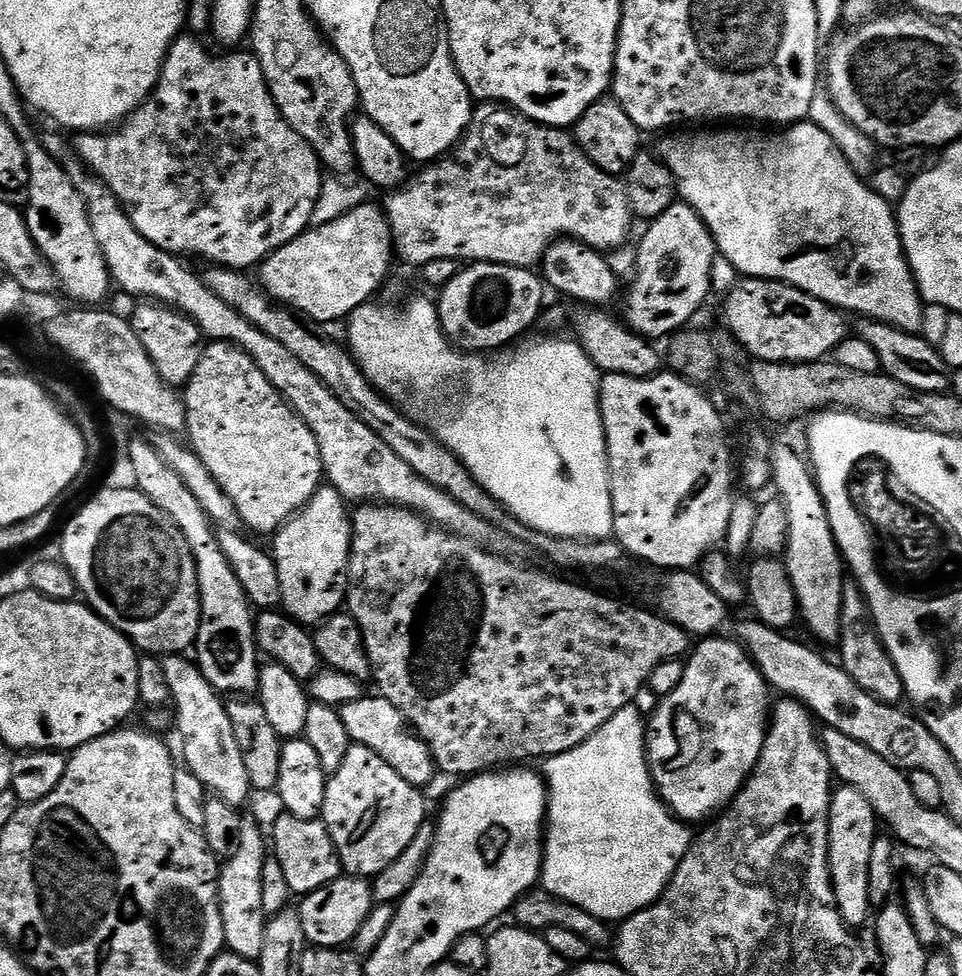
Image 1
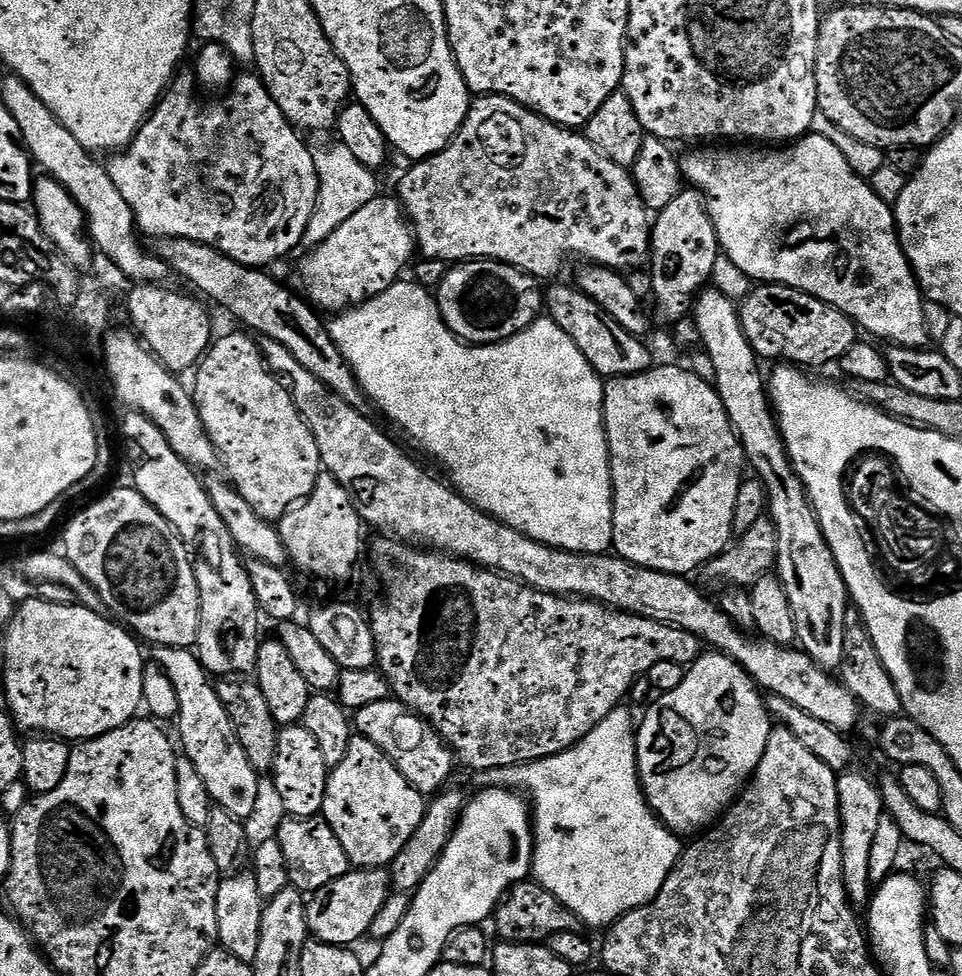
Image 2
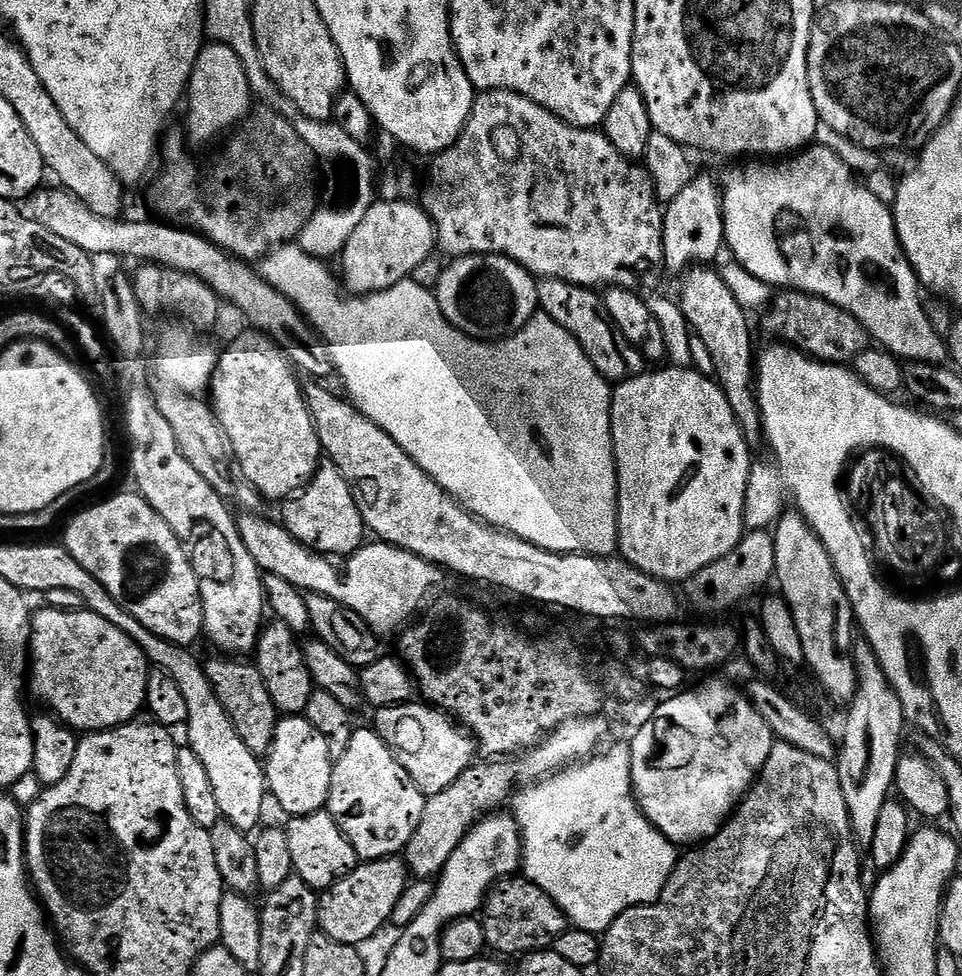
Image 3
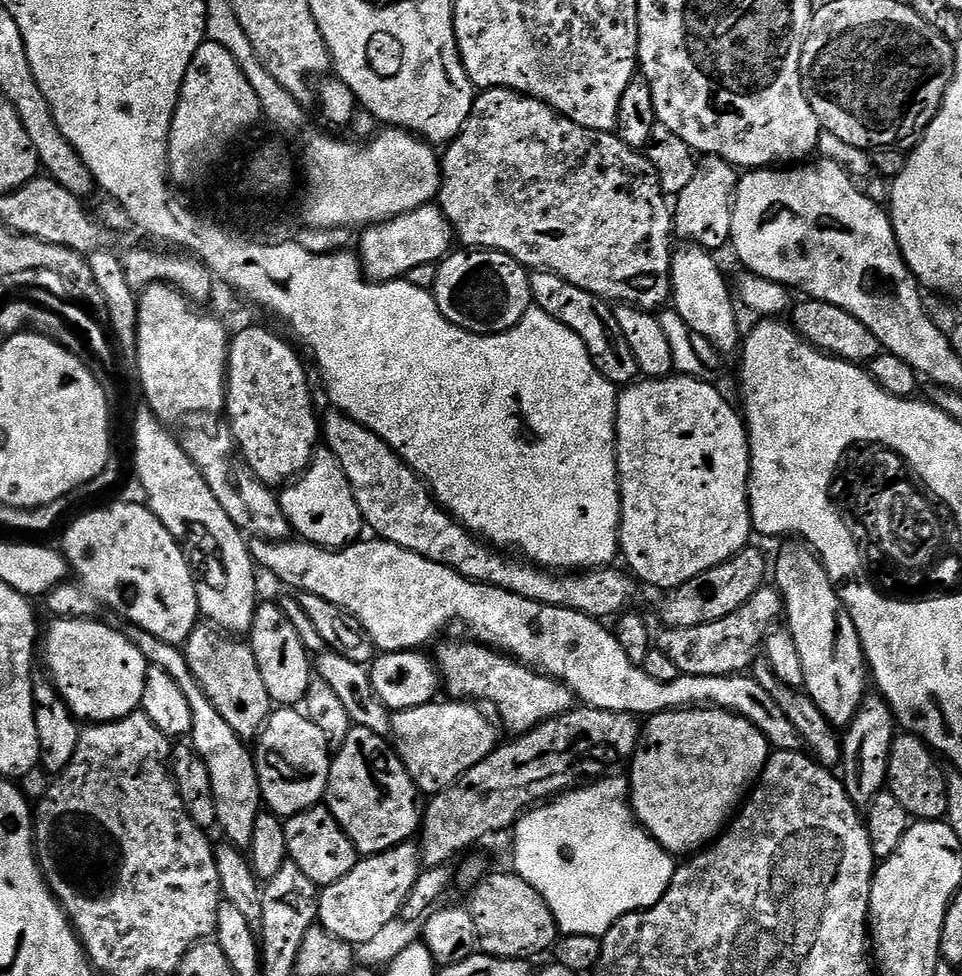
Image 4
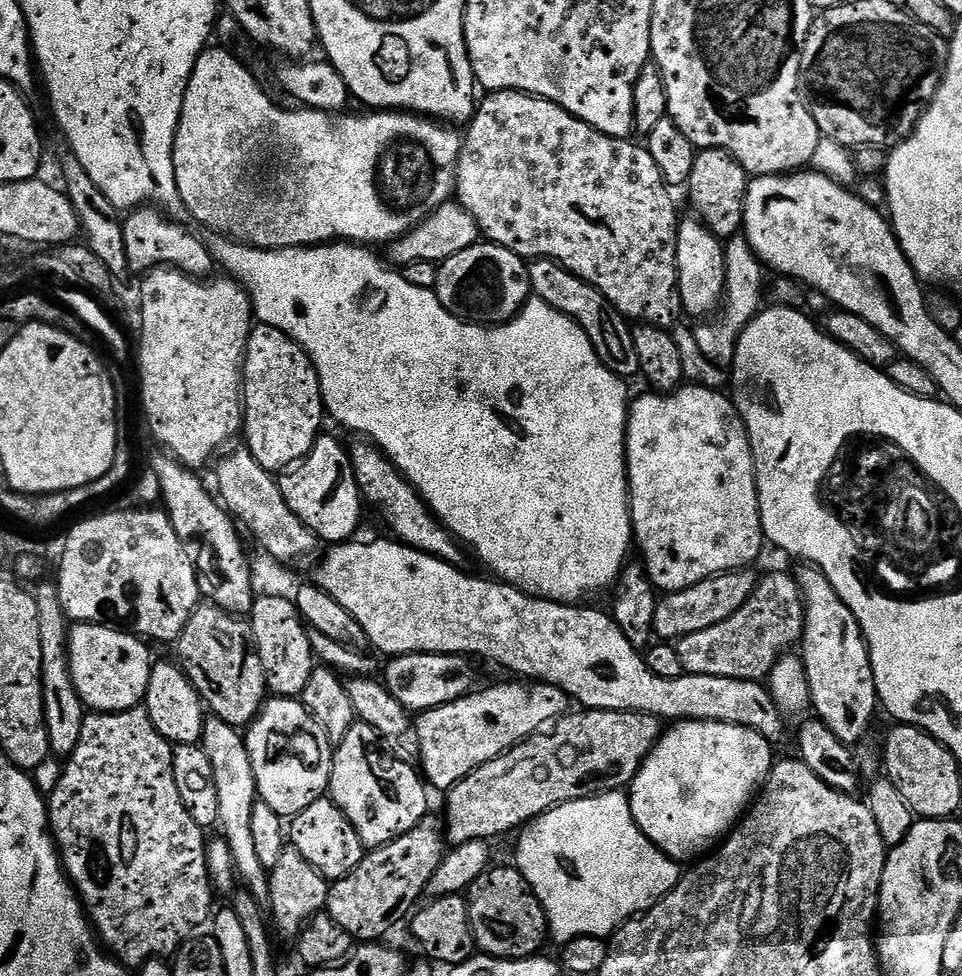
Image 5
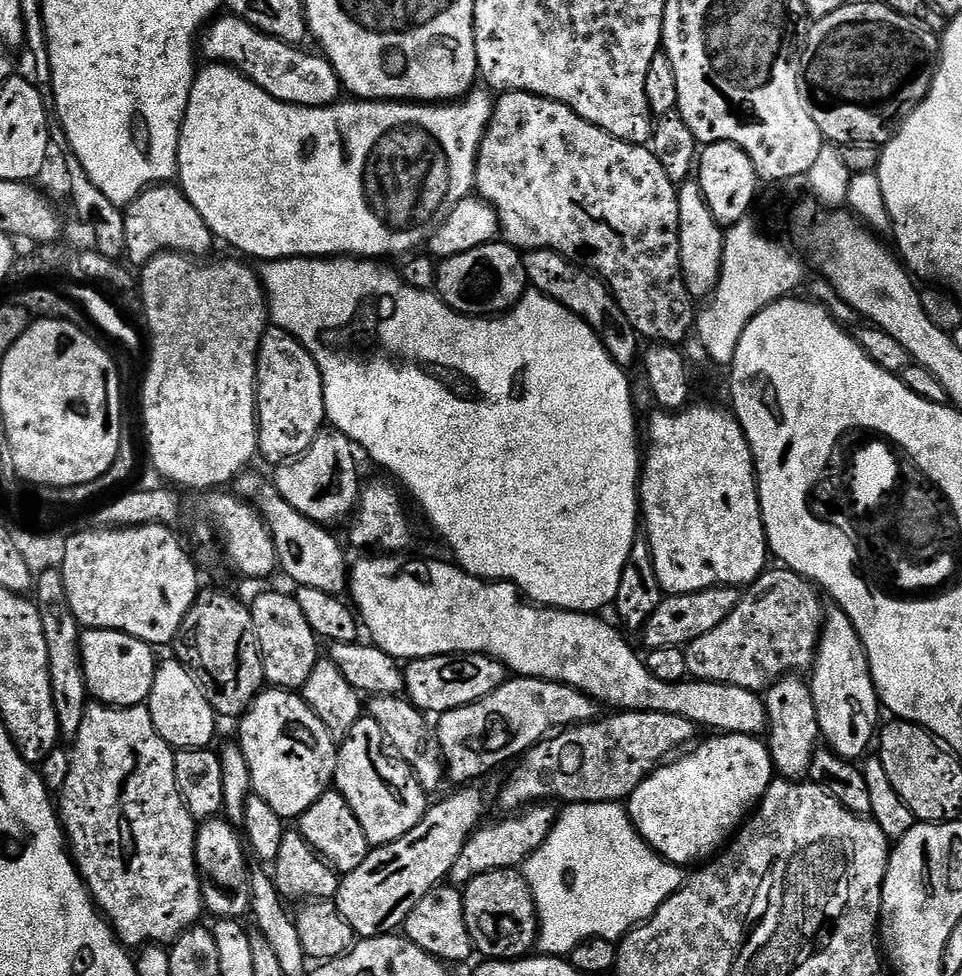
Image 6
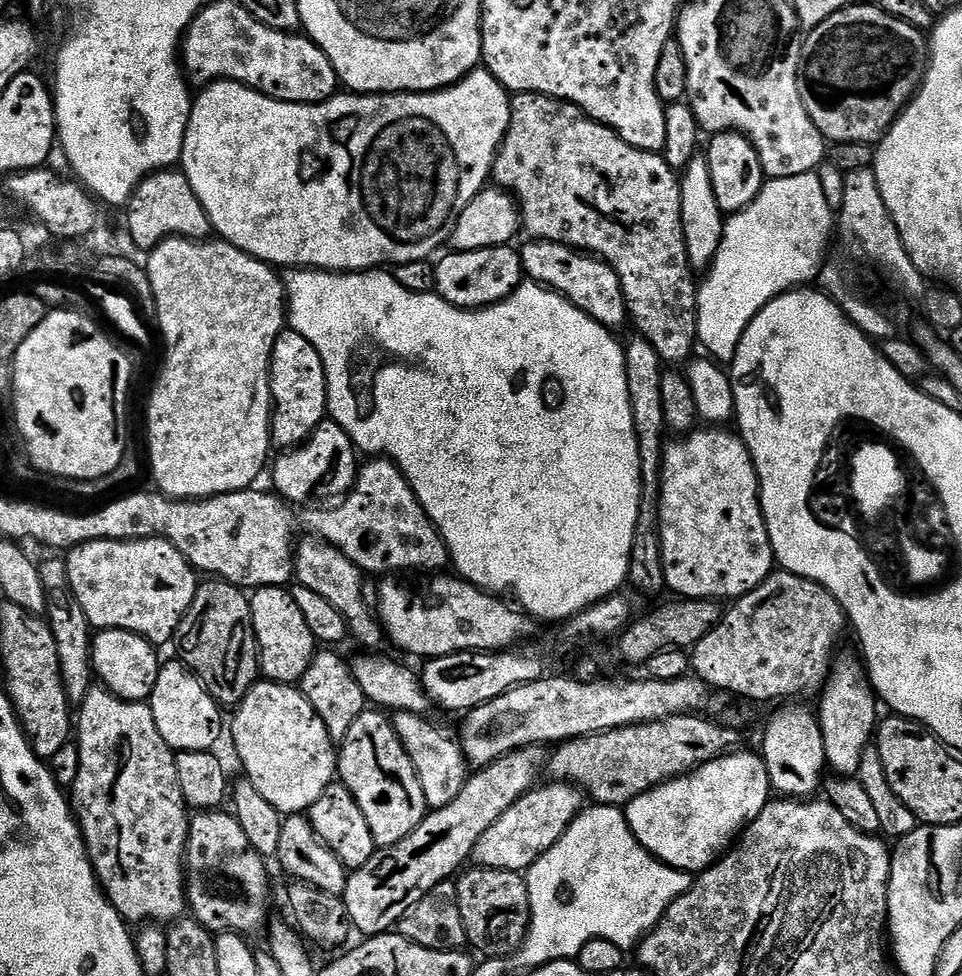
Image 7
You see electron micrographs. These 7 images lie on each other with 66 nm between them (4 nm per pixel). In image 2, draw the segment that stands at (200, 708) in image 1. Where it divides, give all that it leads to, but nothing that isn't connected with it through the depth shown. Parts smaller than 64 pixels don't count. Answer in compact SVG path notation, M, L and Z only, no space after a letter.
M159 646L151 649L151 659L162 670L166 670L166 678L174 682L174 690L178 694L178 725L180 724L180 744L183 755L194 762L194 767L198 769L198 775L202 782L206 782L206 790L210 790L210 798L213 805L222 810L226 810L234 818L246 821L251 816L257 815L256 803L260 800L260 780L261 773L250 766L250 758L246 758L246 750L242 750L242 742L234 734L234 726L222 706L222 702L216 693L216 685L213 677L200 664L200 657L196 655L192 648L161 648Z

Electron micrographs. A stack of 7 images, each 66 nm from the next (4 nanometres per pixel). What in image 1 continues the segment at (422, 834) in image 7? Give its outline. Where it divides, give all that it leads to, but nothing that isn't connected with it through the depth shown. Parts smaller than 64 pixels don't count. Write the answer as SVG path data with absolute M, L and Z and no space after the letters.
M342 874L334 882L314 890L299 901L304 939L313 948L343 949L353 943L373 907L371 883L363 876Z

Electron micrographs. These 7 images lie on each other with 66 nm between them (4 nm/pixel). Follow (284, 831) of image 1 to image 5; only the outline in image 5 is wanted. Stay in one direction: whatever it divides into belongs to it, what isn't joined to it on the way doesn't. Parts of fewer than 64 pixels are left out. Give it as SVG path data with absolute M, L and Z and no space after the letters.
M330 798L310 802L306 810L291 817L286 832L291 847L296 848L298 854L302 854L302 858L306 858L306 862L310 862L310 866L314 866L314 870L318 870L318 874L329 882L346 878L358 870L366 855L362 838L358 838L358 830L354 830L350 818L346 818L346 814L342 814L342 810Z

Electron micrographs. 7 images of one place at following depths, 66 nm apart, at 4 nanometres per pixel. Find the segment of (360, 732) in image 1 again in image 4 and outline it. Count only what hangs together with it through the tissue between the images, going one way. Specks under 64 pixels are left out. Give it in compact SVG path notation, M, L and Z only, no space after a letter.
M433 702L392 713L392 734L396 755L406 766L421 793L445 792L478 762L498 747L497 725L487 720L472 702Z

